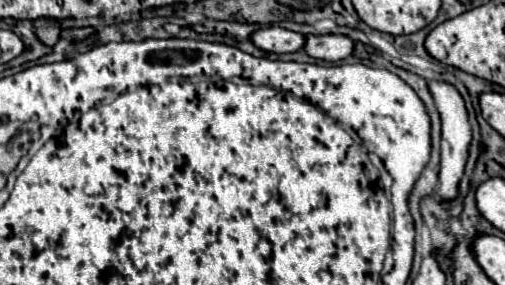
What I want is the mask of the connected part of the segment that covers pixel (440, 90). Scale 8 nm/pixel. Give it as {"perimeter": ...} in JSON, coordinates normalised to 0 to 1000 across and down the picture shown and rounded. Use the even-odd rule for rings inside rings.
{"perimeter":[[[850,284],[850,319],[861,347],[865,389],[877,432],[877,481],[873,481],[873,593],[869,593],[869,663],[861,684],[869,705],[897,705],[909,684],[909,635],[921,614],[921,579],[929,558],[929,509],[933,509],[933,439],[921,382],[921,354],[913,326],[881,284]]]}

